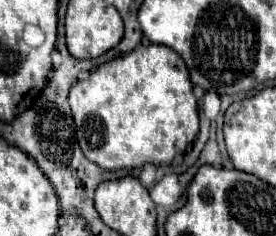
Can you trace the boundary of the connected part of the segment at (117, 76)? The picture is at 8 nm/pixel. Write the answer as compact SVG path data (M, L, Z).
M140 44L138 48L134 48L130 54L122 54L114 60L110 60L108 64L98 66L96 70L92 70L88 74L86 80L74 84L70 88L68 94L68 104L76 122L76 140L80 142L80 146L86 148L98 148L98 154L84 154L88 160L96 162L98 166L106 168L106 170L118 170L118 168L142 168L146 162L150 164L170 164L174 160L174 156L182 154L186 150L188 144L194 142L196 134L198 134L198 102L196 96L192 92L192 82L190 82L190 74L186 70L186 64L182 62L182 58L178 58L178 54L174 54L174 50L170 50L168 46L158 46L158 44Z

